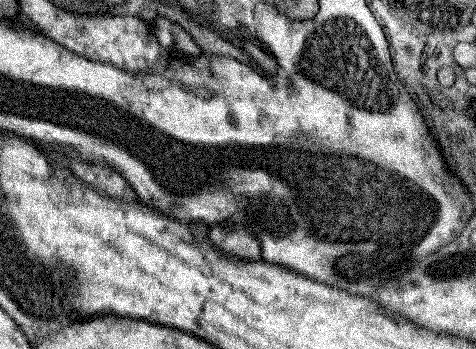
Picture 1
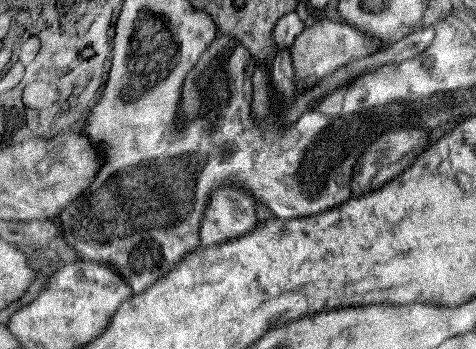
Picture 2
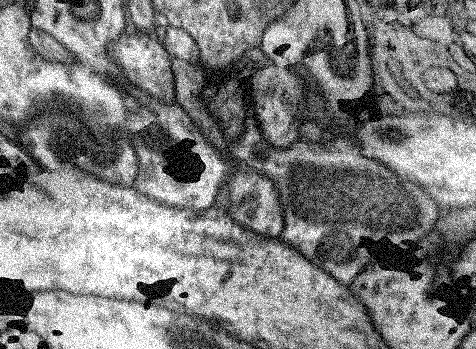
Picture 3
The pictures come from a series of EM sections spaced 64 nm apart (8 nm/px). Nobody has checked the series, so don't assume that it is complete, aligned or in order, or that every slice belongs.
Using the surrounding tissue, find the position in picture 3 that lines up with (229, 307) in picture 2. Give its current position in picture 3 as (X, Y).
(253, 297)

